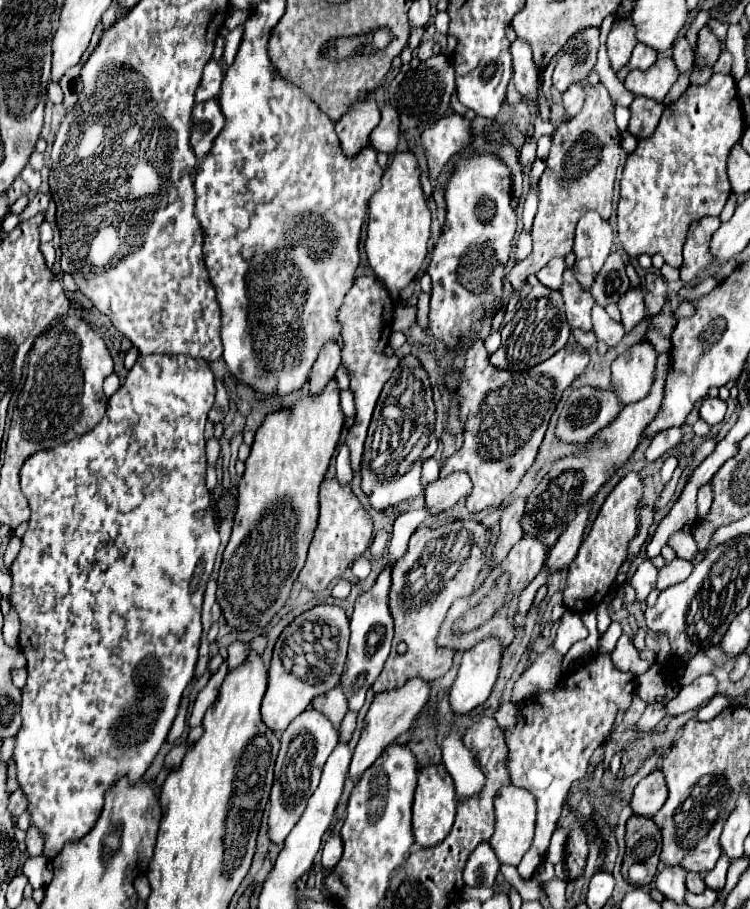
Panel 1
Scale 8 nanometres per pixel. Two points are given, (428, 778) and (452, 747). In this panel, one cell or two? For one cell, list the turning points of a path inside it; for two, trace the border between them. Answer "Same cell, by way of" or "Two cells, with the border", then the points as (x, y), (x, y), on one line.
Two cells, with the border (442, 763), (447, 768), (449, 775), (451, 775), (451, 777), (453, 778), (456, 789), (456, 798), (458, 798), (459, 801)

